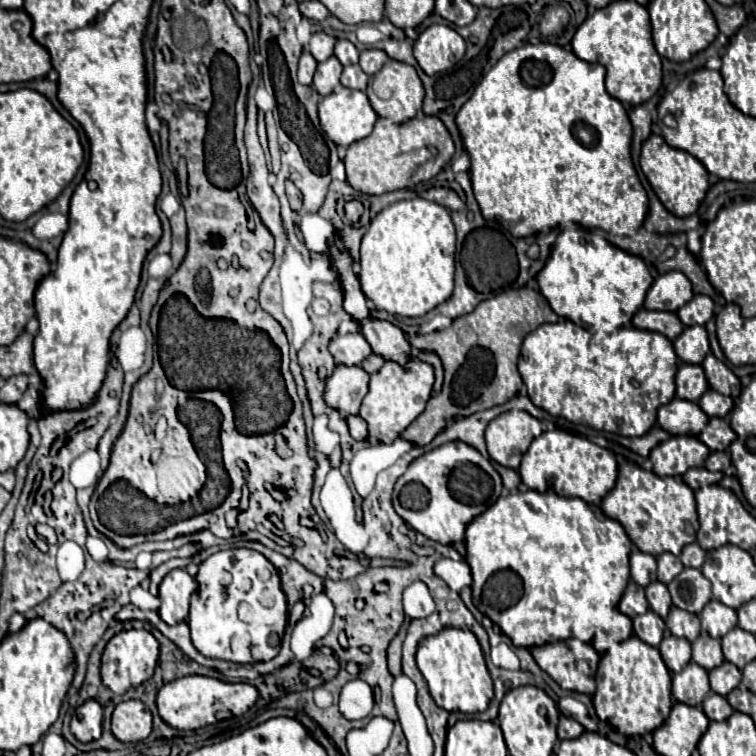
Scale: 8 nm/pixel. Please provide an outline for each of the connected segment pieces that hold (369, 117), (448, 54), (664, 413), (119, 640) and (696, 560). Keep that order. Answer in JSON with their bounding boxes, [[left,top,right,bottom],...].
[[318,85,378,147],[414,25,464,75],[658,397,708,437],[102,631,158,695],[680,543,706,569]]

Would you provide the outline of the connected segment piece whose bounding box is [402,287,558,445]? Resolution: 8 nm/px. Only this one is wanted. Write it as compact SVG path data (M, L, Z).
M522 287L506 289L496 297L482 301L482 305L466 317L454 319L448 329L428 335L408 335L412 347L436 351L440 355L444 363L444 387L440 397L428 401L426 411L402 433L402 437L416 445L428 445L448 417L468 417L514 397L522 387L522 377L516 367L522 339L538 325L556 321L558 315L550 309L548 301L536 289Z

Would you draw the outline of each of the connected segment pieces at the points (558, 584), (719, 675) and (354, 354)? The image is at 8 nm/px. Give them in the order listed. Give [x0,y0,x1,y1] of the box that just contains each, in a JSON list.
[[464,489,634,657],[710,661,742,695],[330,333,372,365]]

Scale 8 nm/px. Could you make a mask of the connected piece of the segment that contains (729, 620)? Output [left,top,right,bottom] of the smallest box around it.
[700,599,738,639]

